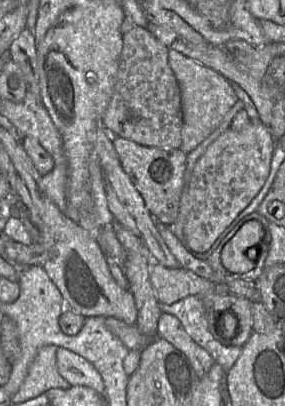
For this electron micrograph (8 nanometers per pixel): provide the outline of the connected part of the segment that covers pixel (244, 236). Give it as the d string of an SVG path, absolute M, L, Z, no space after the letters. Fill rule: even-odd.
M259 221L243 223L221 252L223 267L232 274L243 274L252 270L257 260L257 250L264 237Z

